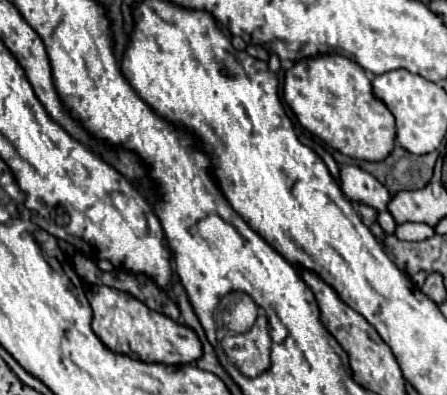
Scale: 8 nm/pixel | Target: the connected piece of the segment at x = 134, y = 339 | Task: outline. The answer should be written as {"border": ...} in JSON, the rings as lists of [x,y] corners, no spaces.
{"border":[[[93,285],[87,291],[87,299],[93,307],[93,331],[95,335],[115,353],[133,357],[145,363],[163,363],[163,365],[189,365],[195,363],[203,355],[203,345],[193,333],[193,329],[179,325],[171,317],[151,311],[145,303],[135,299],[133,295],[107,287]]]}

